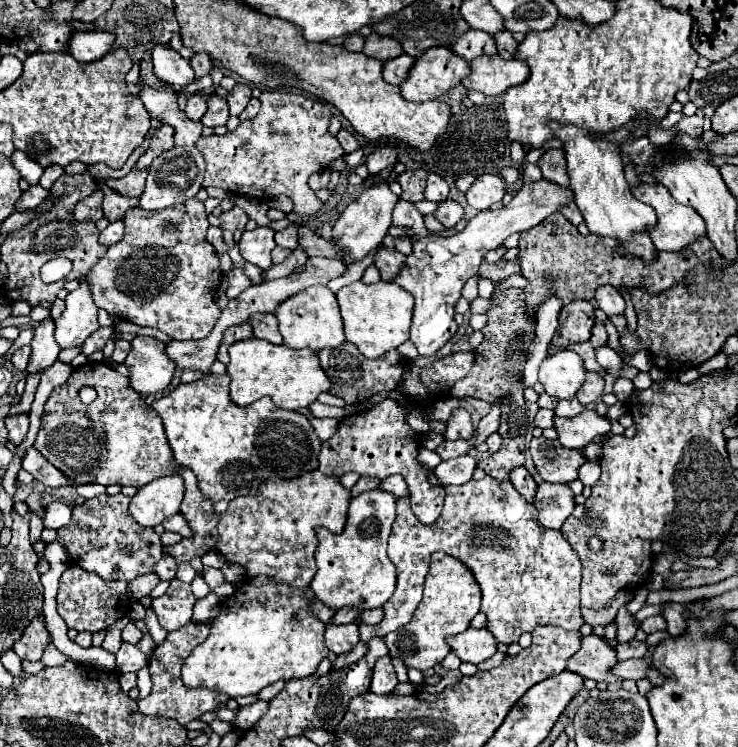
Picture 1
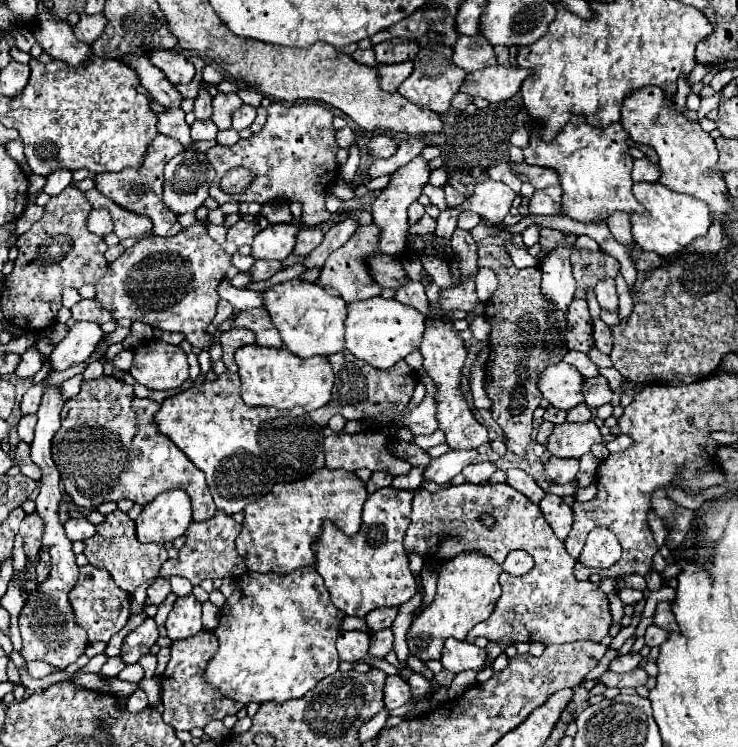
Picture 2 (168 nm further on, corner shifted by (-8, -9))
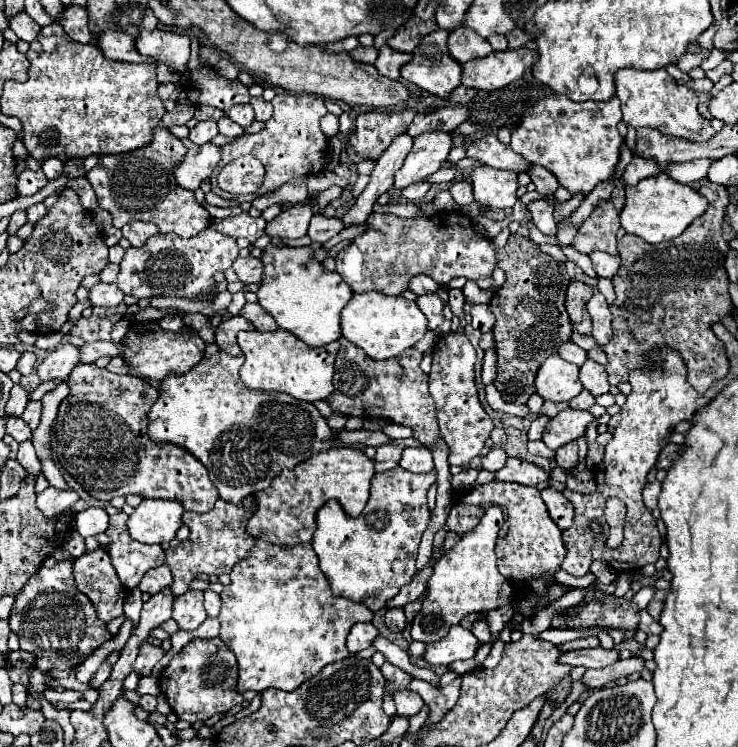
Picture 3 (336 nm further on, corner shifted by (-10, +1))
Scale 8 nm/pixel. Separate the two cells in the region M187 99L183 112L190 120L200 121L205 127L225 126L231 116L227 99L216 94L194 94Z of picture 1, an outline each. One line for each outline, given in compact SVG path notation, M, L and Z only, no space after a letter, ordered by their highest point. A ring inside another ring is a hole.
M194 94L194 96L189 96L188 102L186 102L186 107L184 108L184 113L190 118L190 120L199 122L204 116L207 110L207 101L213 94Z
M213 94L208 98L206 113L200 122L205 127L214 129L217 126L225 126L230 116L227 99Z

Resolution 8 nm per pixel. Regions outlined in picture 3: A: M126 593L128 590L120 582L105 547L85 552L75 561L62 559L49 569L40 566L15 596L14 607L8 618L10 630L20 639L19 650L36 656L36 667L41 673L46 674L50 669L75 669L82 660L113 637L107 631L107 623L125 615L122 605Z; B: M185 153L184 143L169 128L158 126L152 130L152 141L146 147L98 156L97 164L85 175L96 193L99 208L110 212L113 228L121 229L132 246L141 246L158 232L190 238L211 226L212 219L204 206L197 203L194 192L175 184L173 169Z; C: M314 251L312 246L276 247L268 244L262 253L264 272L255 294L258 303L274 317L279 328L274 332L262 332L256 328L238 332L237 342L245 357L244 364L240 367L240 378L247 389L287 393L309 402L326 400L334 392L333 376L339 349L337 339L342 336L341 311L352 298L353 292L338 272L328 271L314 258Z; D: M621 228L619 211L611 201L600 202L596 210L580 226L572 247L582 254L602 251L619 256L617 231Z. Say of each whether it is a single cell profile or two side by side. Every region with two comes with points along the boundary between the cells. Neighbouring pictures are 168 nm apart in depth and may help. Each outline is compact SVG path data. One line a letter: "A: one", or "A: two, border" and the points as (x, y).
A: two, border (74, 561), (72, 571), (75, 586), (90, 601), (93, 606), (94, 615), (106, 624)
B: two, border (120, 228), (132, 220), (140, 219), (149, 220), (159, 231)
C: two, border (279, 328), (288, 330), (310, 346), (321, 346), (333, 340), (336, 341)
D: one

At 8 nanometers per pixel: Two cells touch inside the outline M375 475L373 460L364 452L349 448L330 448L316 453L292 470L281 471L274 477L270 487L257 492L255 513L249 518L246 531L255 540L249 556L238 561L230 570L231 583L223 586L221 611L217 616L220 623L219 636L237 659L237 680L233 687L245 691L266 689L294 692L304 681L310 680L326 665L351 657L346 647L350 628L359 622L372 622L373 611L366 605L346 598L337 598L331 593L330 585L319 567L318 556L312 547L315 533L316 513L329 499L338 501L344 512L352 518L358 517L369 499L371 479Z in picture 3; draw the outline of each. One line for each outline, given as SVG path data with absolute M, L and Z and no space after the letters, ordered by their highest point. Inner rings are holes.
M330 448L316 453L292 470L281 471L270 487L257 492L255 513L249 518L246 531L254 540L293 549L295 545L312 544L316 513L329 499L338 501L344 512L358 517L369 499L371 479L375 475L373 460L364 452L349 448Z
M255 540L249 556L232 566L229 576L231 583L223 586L220 594L221 611L217 621L220 623L220 639L237 659L238 675L233 687L240 694L249 690L261 692L266 689L294 692L304 681L318 676L326 665L351 657L346 647L350 628L359 622L373 620L373 611L367 609L366 605L346 598L337 598L331 593L312 544L281 549L278 545Z

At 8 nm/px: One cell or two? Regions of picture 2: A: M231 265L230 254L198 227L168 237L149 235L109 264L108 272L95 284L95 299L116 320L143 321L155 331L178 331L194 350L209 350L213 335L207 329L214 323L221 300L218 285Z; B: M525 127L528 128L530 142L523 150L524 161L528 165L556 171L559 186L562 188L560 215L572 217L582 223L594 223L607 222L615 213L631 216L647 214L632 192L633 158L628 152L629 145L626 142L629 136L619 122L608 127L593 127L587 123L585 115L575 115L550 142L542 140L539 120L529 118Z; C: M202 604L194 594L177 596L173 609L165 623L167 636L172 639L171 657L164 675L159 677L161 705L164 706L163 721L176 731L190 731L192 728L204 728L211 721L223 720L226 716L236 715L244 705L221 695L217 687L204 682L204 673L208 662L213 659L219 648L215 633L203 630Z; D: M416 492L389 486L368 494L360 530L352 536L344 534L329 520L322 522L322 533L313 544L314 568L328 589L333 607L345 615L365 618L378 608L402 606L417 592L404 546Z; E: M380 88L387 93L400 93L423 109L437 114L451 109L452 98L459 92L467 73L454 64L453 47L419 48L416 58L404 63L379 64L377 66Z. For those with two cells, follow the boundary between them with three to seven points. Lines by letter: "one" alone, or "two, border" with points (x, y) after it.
A: one
B: one
C: two, border (203, 630), (199, 630), (186, 638), (173, 641)
D: one
E: two, border (413, 60), (411, 72), (397, 87), (397, 92)

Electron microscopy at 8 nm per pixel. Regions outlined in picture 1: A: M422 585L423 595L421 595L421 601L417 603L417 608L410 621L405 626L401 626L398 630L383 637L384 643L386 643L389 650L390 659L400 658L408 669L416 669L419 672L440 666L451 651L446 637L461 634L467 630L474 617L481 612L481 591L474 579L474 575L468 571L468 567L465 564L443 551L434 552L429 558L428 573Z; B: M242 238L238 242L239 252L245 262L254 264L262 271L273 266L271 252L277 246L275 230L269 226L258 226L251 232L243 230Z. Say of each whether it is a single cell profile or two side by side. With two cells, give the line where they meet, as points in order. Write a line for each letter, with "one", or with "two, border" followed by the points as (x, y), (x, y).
A: one
B: one

